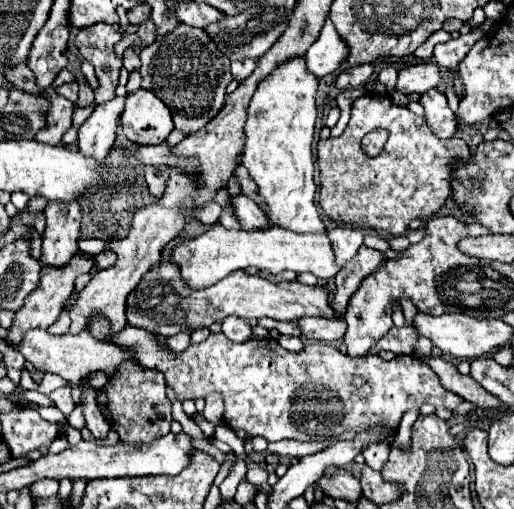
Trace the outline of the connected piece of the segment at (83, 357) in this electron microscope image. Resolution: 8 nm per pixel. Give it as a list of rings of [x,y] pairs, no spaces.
[[[30,329],[24,333],[20,345],[16,345],[16,349],[26,357],[26,361],[30,361],[36,369],[40,369],[42,373],[58,373],[62,379],[66,379],[68,383],[72,383],[72,399],[77,405],[81,396],[81,388],[78,383],[82,377],[86,377],[92,371],[106,371],[108,375],[112,375],[112,371],[116,371],[116,367],[124,361],[128,361],[128,355],[124,355],[124,351],[120,351],[120,347],[108,347],[108,343],[100,343],[96,339],[92,339],[92,335],[88,331],[82,331],[78,335],[50,335],[46,329]]]

